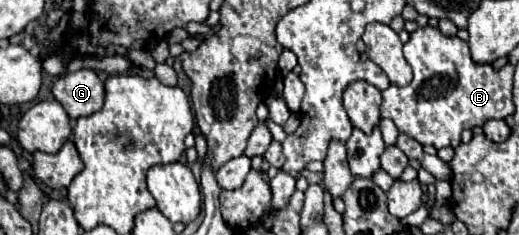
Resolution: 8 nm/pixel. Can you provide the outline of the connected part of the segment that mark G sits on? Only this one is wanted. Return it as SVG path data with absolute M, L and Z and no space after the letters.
M88 68L62 74L52 86L54 98L64 106L72 120L94 114L104 104L104 82Z

